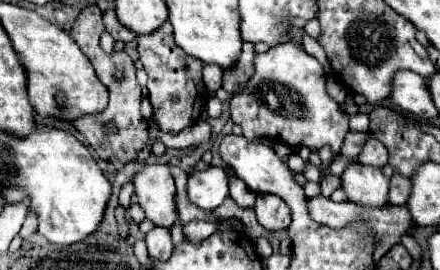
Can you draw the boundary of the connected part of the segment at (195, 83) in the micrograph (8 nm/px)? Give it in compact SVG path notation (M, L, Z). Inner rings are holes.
M165 21L157 31L149 35L137 37L137 53L143 63L143 69L149 75L147 89L149 89L149 101L153 105L153 119L159 125L163 133L179 133L185 127L191 127L197 123L199 113L207 105L207 89L201 79L203 63L197 61L197 57L189 57L181 47L173 41L173 27L169 21Z

